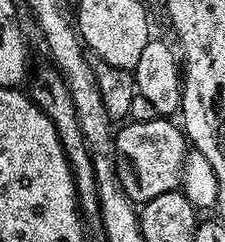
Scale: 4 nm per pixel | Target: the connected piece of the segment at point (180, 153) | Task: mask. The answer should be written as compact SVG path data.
M159 115L152 118L151 121L130 121L122 130L117 130L113 138L112 145L116 150L116 168L118 170L118 181L122 184L122 190L127 197L135 203L145 203L156 199L156 195L164 195L168 191L178 189L182 183L182 169L185 167L185 161L188 154L188 138L173 120Z

